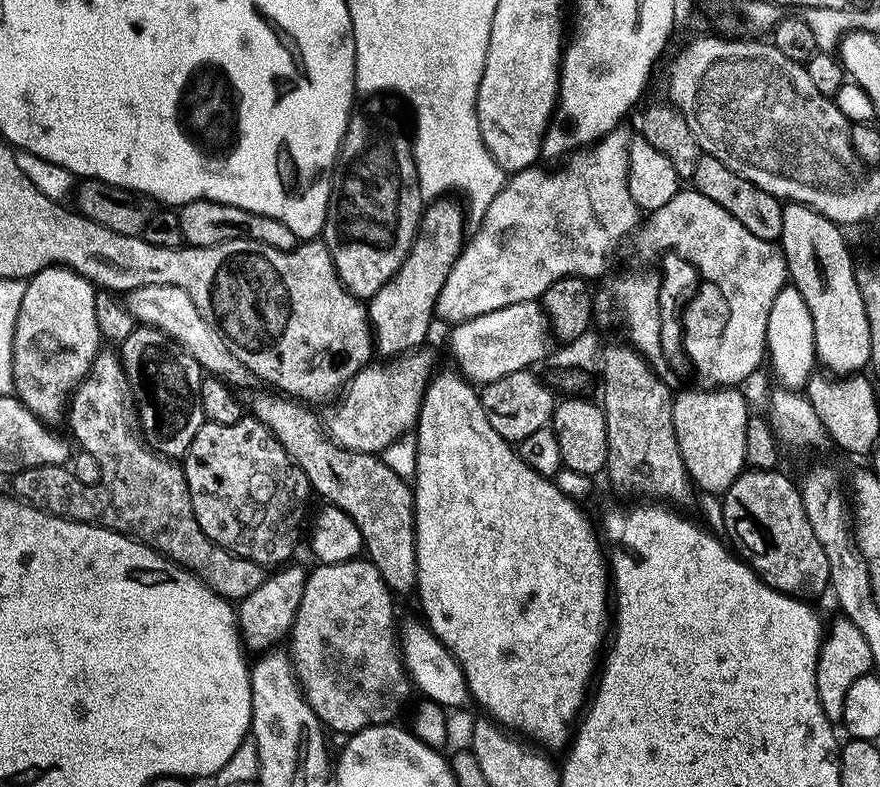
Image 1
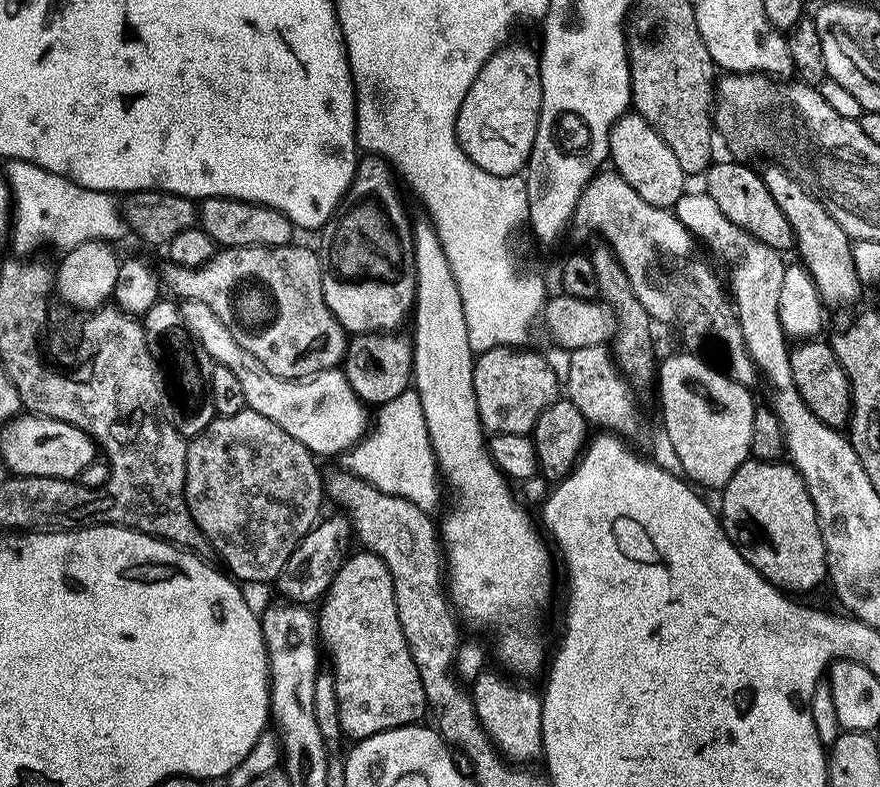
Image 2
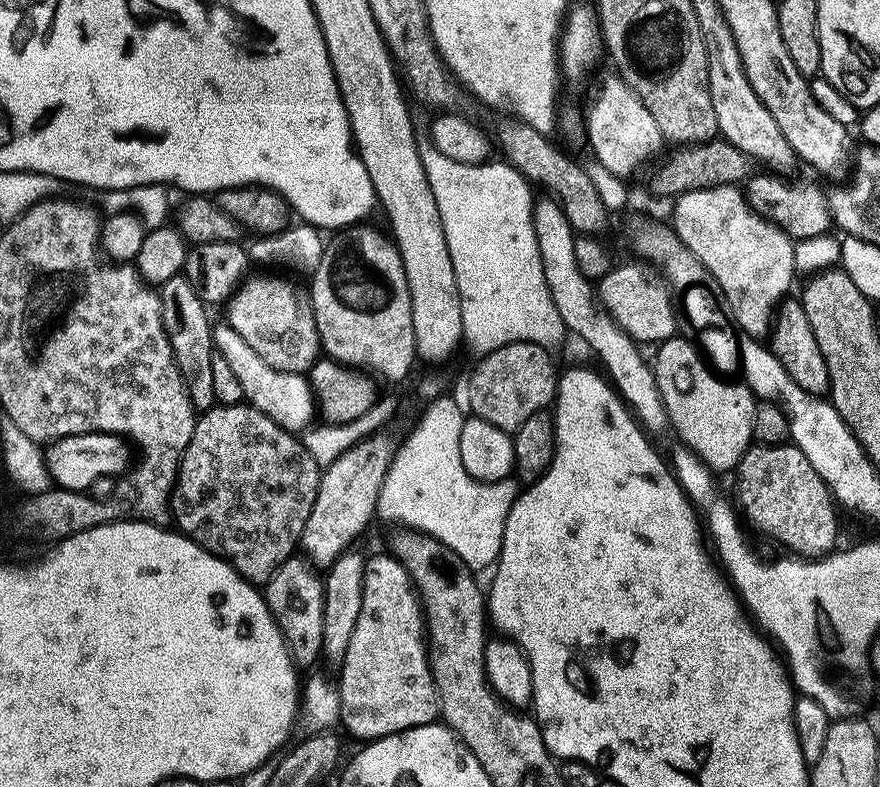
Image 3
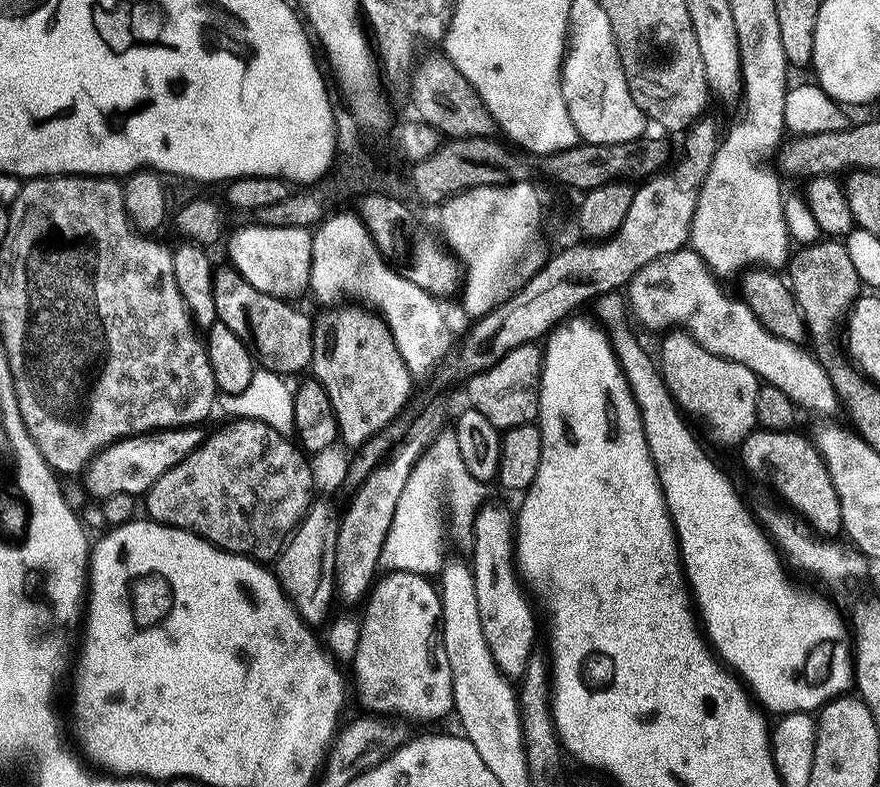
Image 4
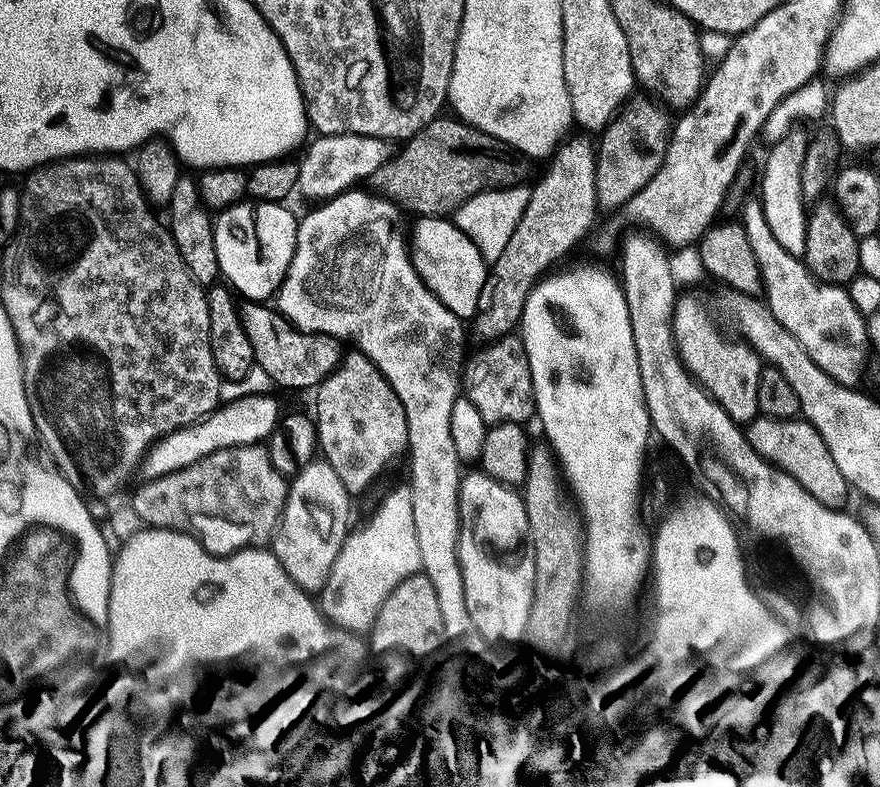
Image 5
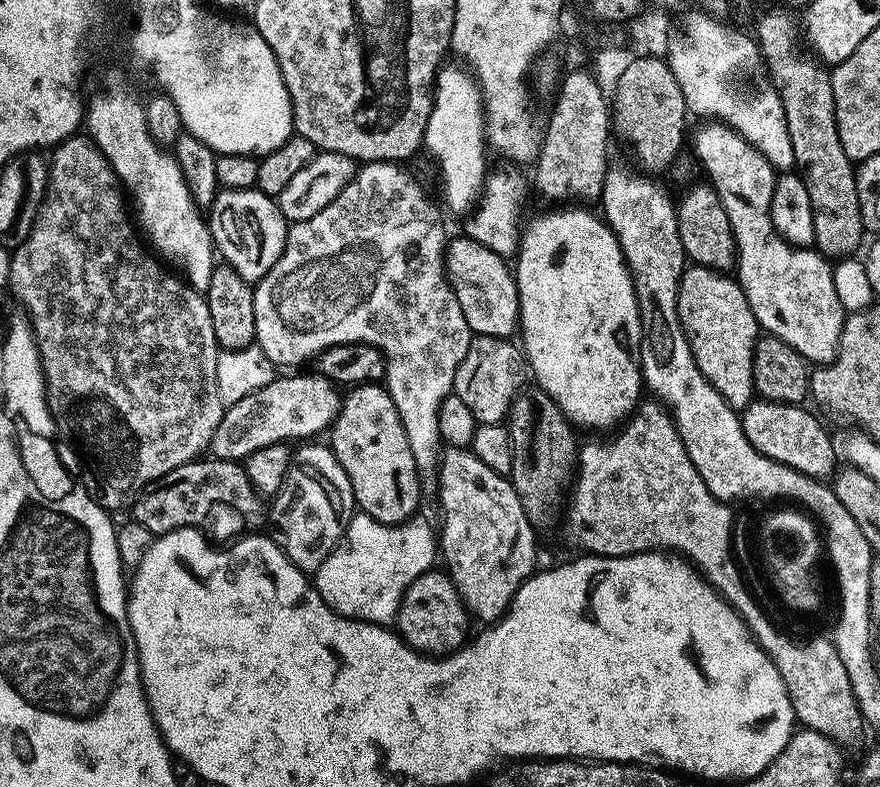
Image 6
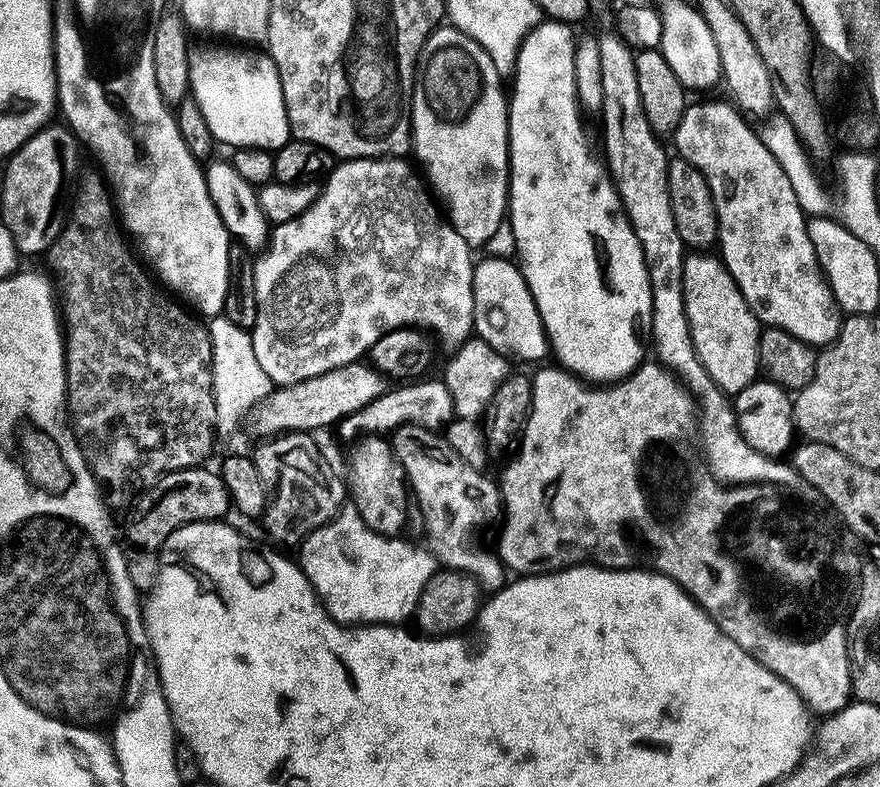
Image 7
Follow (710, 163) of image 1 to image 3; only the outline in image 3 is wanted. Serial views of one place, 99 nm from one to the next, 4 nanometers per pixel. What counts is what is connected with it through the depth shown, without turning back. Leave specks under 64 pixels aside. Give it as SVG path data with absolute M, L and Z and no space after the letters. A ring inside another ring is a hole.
M760 174L753 175L752 179L747 181L746 184L746 199L751 204L751 207L756 210L760 215L762 215L768 221L773 222L777 227L781 229L791 239L793 242L799 242L801 240L814 239L818 236L827 236L833 231L834 221L832 218L832 208L828 204L828 196L826 192L823 192L816 184L790 184L794 182L785 182L781 177L773 174L764 174L766 176L760 176Z

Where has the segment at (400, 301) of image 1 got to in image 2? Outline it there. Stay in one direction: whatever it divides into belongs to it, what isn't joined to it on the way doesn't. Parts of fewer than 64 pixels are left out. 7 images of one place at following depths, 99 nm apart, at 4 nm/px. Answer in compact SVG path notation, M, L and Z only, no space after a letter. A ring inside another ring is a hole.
M373 334L355 337L348 345L342 371L348 377L356 397L365 405L383 406L400 397L411 387L413 373L413 341L402 334Z

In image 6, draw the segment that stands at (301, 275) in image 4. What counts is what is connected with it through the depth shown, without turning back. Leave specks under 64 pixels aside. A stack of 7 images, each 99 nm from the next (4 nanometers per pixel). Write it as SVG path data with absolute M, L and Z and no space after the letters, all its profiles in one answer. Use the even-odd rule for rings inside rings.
M223 189L210 209L209 228L221 259L253 284L264 280L266 274L281 260L288 245L289 227L279 203L257 189Z

